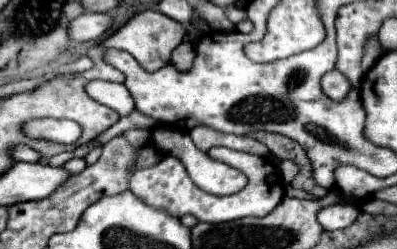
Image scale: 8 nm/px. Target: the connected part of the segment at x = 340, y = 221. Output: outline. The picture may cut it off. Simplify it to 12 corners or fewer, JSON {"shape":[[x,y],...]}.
{"shape":[[348,206],[320,208],[316,218],[324,230],[338,230],[356,220]]}

